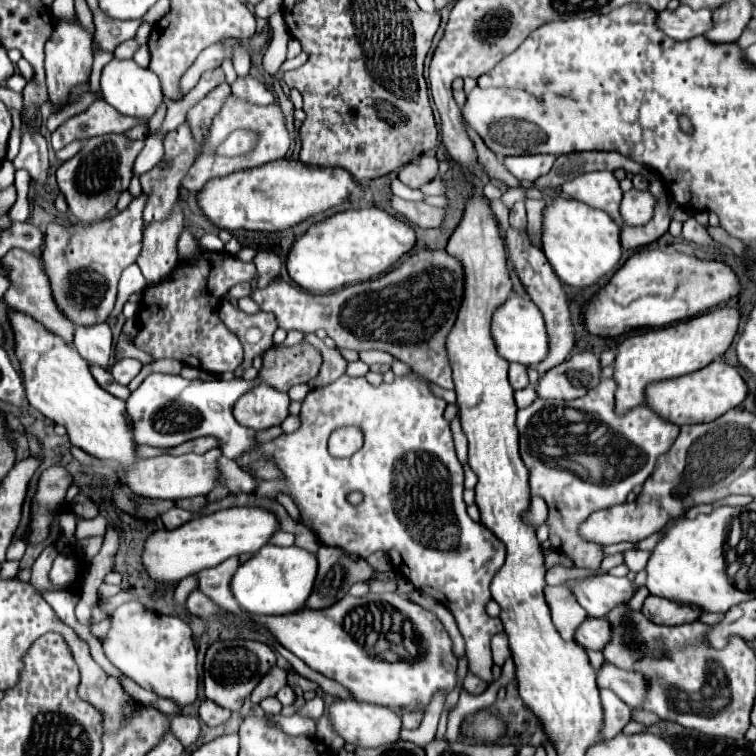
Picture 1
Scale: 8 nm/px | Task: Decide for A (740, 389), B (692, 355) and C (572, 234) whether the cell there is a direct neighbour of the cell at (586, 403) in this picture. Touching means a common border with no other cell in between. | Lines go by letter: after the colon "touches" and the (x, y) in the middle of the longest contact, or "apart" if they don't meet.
A: touches (661, 416)
B: touches (614, 401)
C: apart

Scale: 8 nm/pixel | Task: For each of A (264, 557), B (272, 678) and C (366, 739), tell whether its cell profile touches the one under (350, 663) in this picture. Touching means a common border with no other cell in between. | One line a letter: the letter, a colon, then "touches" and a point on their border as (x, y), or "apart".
A: touches (273, 615)
B: apart
C: touches (375, 704)

